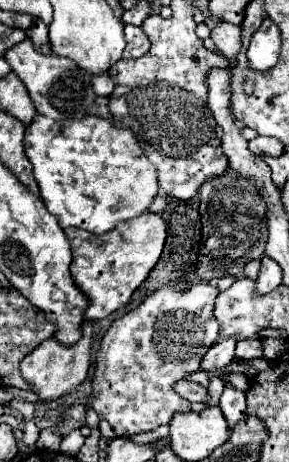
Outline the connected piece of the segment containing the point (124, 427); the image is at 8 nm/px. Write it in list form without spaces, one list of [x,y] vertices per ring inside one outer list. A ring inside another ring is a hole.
[[[192,285],[186,291],[178,287],[162,287],[148,295],[134,311],[128,311],[124,317],[112,323],[106,331],[100,351],[96,355],[96,371],[92,377],[92,395],[88,397],[86,405],[98,413],[100,419],[106,419],[114,429],[114,435],[134,435],[144,431],[154,431],[160,425],[168,425],[172,415],[182,411],[190,411],[190,401],[182,399],[172,385],[180,379],[198,371],[198,365],[206,351],[218,339],[218,321],[212,315],[214,299],[220,291],[210,285]]]

